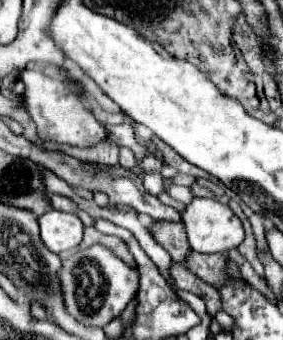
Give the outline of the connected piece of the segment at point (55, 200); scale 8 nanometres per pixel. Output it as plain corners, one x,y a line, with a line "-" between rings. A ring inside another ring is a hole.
53,194
50,200
51,207
65,212
73,211
73,202
70,198
60,194

